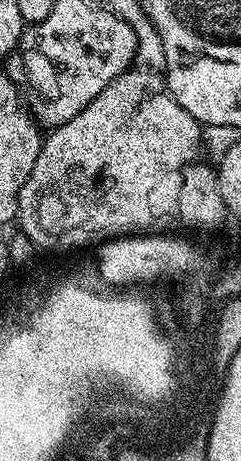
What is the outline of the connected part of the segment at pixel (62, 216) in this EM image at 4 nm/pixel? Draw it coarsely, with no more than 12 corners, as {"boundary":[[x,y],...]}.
{"boundary":[[131,69],[52,130],[19,192],[40,250],[179,211],[202,126]]}

